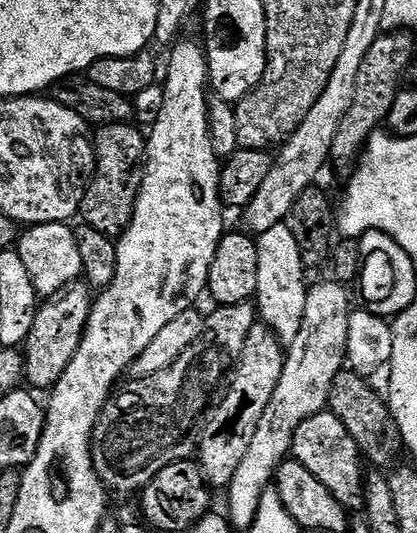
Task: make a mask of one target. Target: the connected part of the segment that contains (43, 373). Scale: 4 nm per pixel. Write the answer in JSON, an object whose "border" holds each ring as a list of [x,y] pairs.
{"border":[[[74,283],[64,293],[46,300],[38,308],[35,323],[31,323],[29,337],[23,346],[25,381],[34,390],[52,390],[63,375],[63,371],[67,371],[71,359],[75,359],[75,351],[79,351],[79,343],[85,334],[87,319],[93,310],[94,300],[94,294],[88,285]]]}

